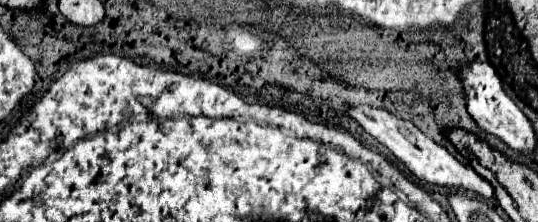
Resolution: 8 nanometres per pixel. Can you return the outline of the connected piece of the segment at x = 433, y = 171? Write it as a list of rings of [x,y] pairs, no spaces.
[[[356,106],[350,108],[348,114],[370,134],[374,136],[380,144],[384,144],[396,158],[400,158],[408,170],[418,176],[420,180],[434,184],[434,186],[442,186],[448,190],[470,190],[486,200],[494,200],[494,188],[490,182],[486,182],[480,174],[474,172],[472,166],[462,164],[460,160],[456,160],[444,146],[436,144],[434,140],[430,140],[428,136],[424,136],[412,122],[404,122],[400,118],[396,118],[394,114],[382,110],[382,108],[372,108],[372,106]]]

